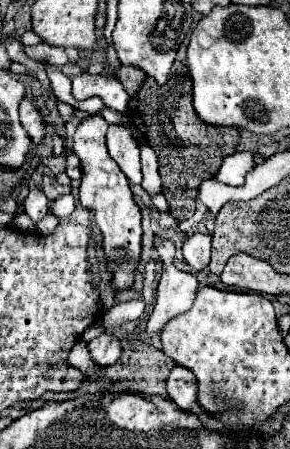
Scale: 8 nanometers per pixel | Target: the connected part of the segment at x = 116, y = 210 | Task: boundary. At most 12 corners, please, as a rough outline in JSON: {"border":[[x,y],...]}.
{"border":[[100,114],[76,128],[80,202],[94,212],[114,292],[142,254],[142,214]]}

